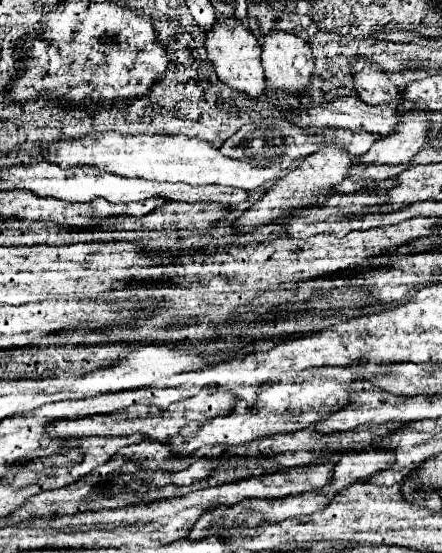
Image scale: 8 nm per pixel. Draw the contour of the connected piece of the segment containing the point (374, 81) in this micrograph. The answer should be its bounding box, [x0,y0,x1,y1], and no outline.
[351,59,399,105]

